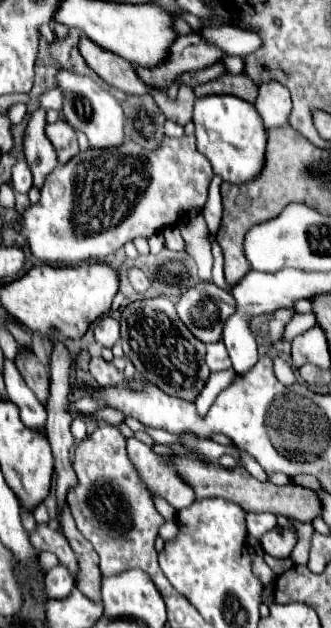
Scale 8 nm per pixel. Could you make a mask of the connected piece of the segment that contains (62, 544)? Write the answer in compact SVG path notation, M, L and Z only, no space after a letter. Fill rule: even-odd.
M41 524L37 526L37 530L33 534L29 534L31 538L31 544L39 550L39 552L53 552L59 562L77 578L77 572L79 572L79 564L77 564L77 558L75 558L75 552L71 550L67 538L63 534L59 534L57 530L51 530L47 524Z

